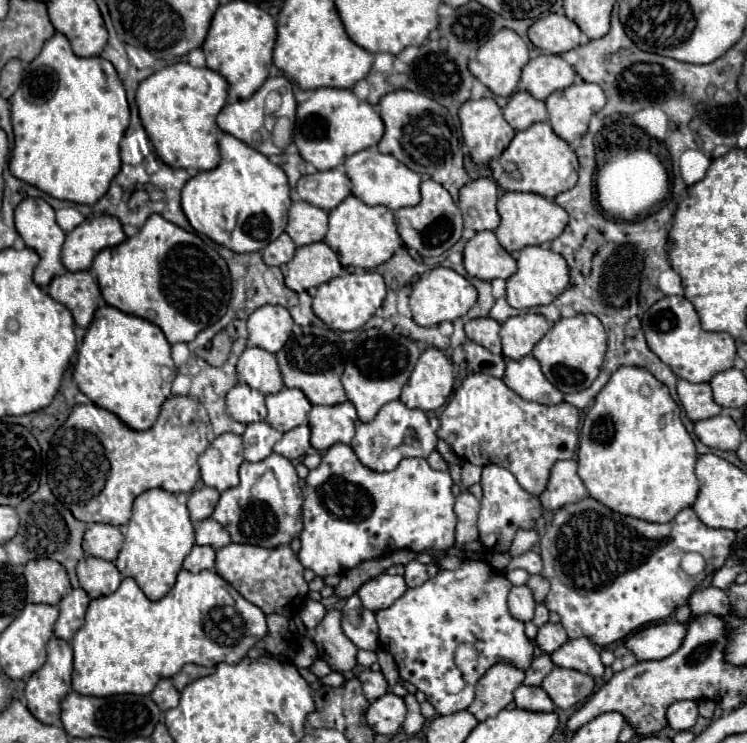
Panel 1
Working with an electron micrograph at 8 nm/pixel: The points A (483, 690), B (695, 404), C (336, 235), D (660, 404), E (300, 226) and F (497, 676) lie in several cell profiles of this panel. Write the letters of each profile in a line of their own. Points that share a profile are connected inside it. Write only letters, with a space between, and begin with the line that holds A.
A F
B
C
D
E

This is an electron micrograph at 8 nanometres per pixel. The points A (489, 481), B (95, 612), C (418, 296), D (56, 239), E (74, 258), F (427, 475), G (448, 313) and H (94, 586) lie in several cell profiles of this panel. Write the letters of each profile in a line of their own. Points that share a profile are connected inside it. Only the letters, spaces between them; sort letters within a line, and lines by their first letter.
A
B
C G
D
E
F
H

